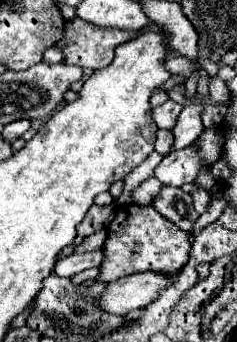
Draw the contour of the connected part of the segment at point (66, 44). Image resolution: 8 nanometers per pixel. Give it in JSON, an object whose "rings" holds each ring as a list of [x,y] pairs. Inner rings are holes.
{"rings":[[[78,17],[68,21],[64,27],[64,39],[58,43],[66,55],[64,61],[84,67],[84,69],[104,69],[114,59],[116,45],[132,41],[138,37],[138,31],[120,31],[120,29],[100,29],[88,25]]]}

